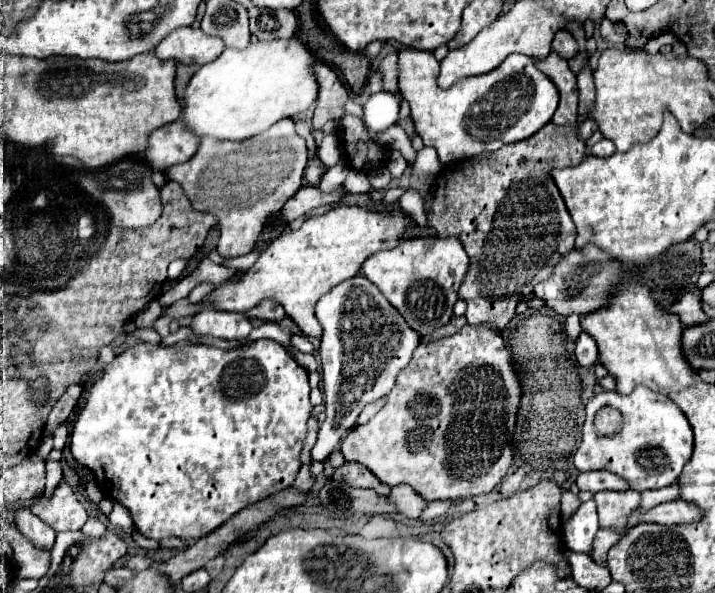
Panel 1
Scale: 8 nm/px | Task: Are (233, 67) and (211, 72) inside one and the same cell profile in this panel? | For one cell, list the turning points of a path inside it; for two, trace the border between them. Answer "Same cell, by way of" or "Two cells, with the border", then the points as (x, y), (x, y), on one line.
Same cell, by way of (222, 72)

